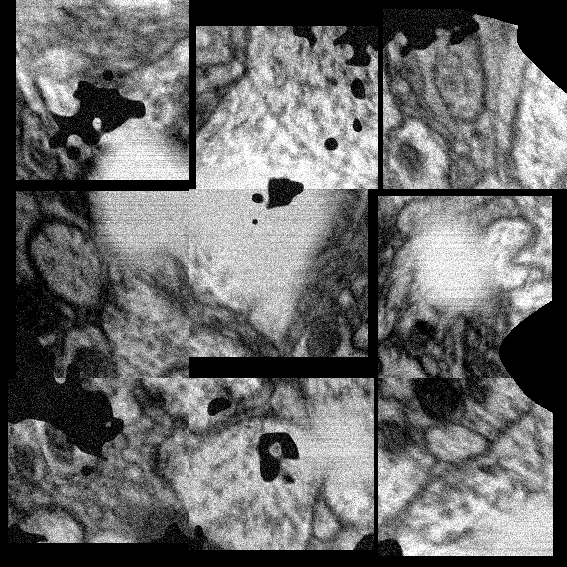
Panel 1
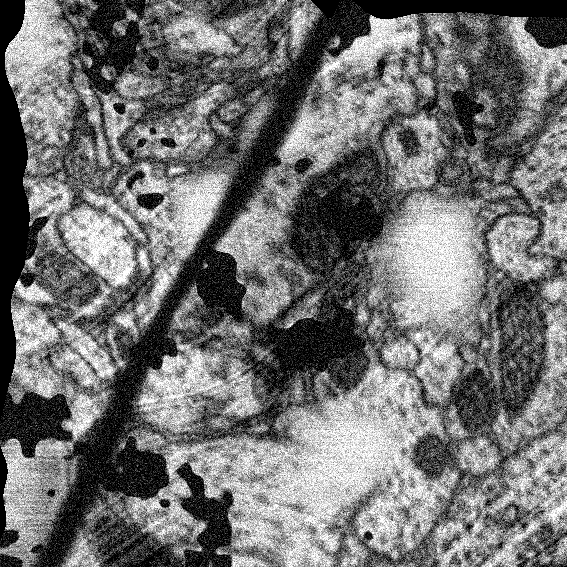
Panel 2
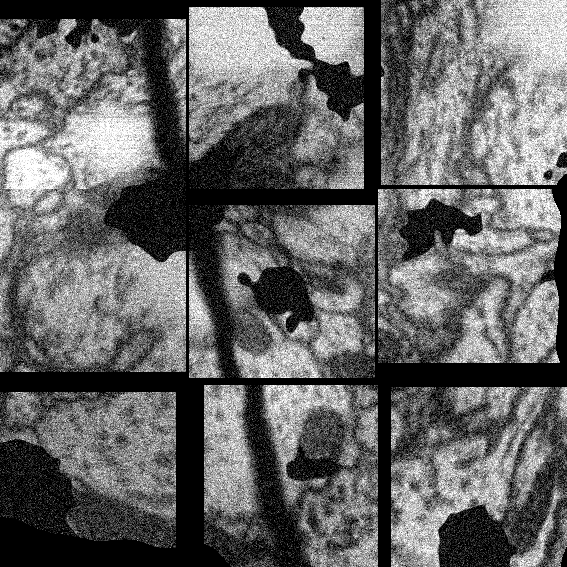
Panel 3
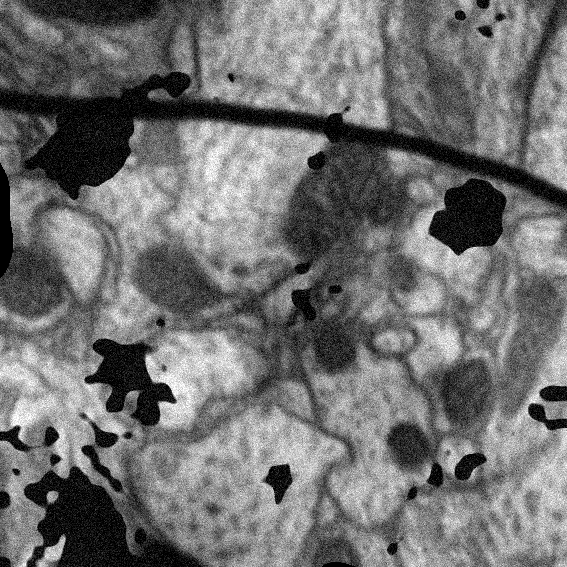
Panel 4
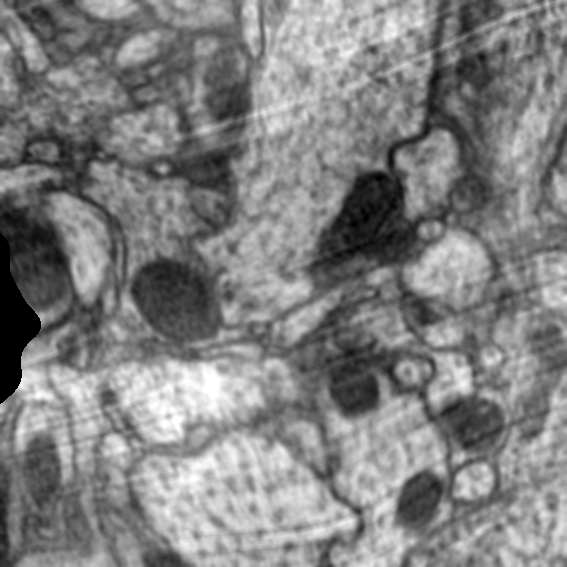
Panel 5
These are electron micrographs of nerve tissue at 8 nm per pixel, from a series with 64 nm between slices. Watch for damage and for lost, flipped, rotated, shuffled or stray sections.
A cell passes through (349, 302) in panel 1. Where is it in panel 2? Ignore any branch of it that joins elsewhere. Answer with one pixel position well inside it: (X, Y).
(363, 317)

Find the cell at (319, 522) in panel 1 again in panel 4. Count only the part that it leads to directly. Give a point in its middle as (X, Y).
(327, 512)

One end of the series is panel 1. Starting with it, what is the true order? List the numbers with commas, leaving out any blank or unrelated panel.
1, 2, 4, 5, 3

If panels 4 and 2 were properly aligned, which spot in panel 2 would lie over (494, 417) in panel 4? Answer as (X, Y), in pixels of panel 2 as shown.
(502, 412)

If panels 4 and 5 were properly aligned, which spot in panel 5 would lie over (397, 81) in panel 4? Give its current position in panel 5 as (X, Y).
(444, 88)

